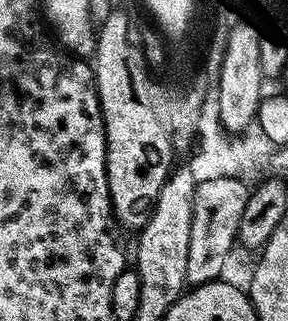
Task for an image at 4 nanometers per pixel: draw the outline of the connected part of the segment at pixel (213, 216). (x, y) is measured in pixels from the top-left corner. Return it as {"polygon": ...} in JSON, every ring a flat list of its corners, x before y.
{"polygon":[[227,178,201,183,196,188,193,208,192,239,189,245,188,283,192,287,220,281,231,262,231,253,237,250,241,216,249,204,252,187,242,178]]}

